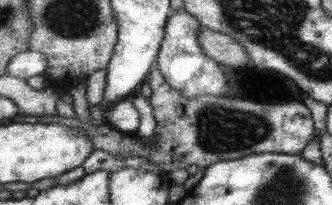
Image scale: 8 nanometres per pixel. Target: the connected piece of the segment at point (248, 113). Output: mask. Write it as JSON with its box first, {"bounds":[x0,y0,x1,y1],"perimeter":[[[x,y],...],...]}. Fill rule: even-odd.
{"bounds":[16,64,314,175],"perimeter":[[[155,64],[150,68],[145,80],[150,85],[150,106],[152,116],[156,125],[153,138],[145,146],[137,144],[133,134],[120,133],[109,124],[101,124],[98,127],[81,122],[79,119],[55,116],[23,116],[16,117],[16,123],[57,123],[66,127],[75,127],[90,139],[94,150],[104,150],[107,154],[122,154],[129,156],[139,156],[143,160],[148,160],[151,164],[160,168],[164,175],[176,168],[186,168],[188,166],[206,167],[214,162],[237,160],[247,154],[257,154],[257,152],[277,152],[279,154],[297,155],[302,148],[311,140],[313,136],[314,124],[307,108],[303,103],[297,101],[285,102],[285,104],[255,104],[247,100],[229,100],[229,98],[219,98],[219,96],[198,96],[197,98],[183,98],[176,90],[173,90],[163,80],[162,74]]]}

